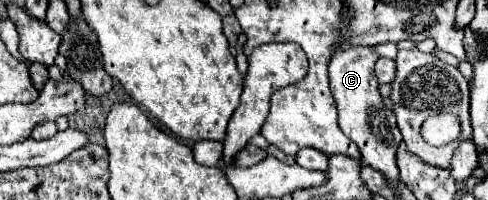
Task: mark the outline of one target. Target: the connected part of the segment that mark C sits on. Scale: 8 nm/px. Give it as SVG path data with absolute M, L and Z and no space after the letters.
M341 45L335 49L329 61L329 79L331 79L331 93L337 101L339 109L339 125L341 131L357 143L363 163L371 165L373 169L381 171L391 183L399 181L399 169L395 163L395 153L401 143L401 131L395 123L395 113L385 109L383 97L379 95L379 81L373 73L373 65L379 55L373 47L349 47L343 49Z

